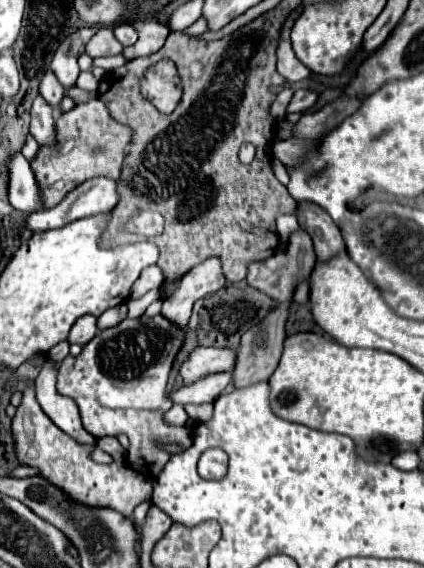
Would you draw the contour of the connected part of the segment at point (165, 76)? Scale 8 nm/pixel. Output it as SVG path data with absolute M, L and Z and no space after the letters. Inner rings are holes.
M160 62L148 70L142 80L142 94L158 108L158 112L170 114L182 96L176 68L168 62Z

